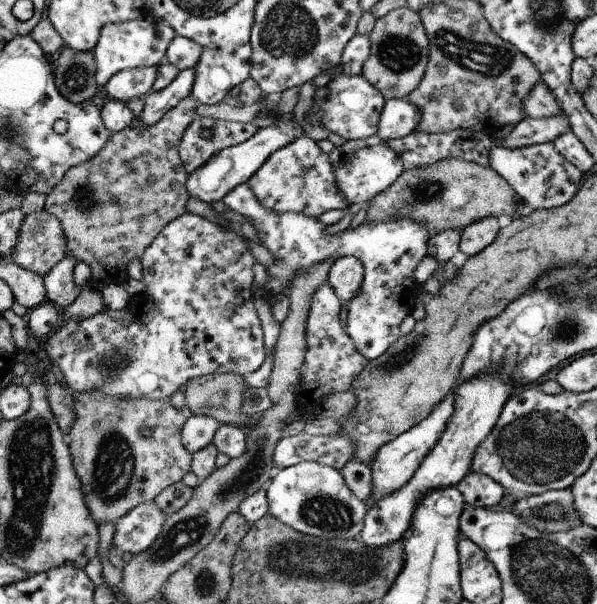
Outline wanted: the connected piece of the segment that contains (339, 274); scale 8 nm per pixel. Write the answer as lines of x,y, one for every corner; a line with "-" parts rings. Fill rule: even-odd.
345,256
334,261
327,275
327,282
334,289
341,302
339,321
345,327
349,315
349,305
363,285
364,267
362,261
353,256

